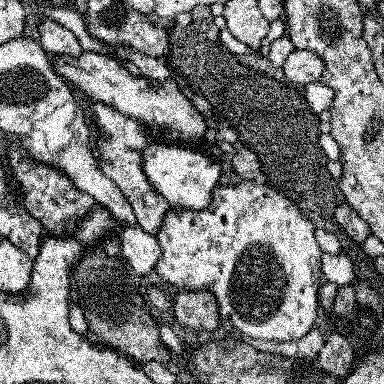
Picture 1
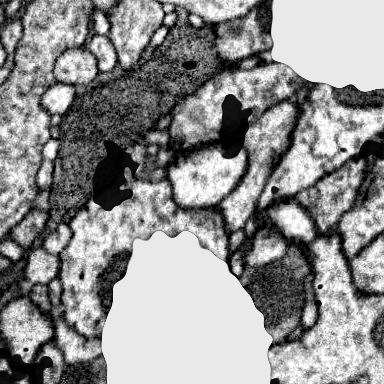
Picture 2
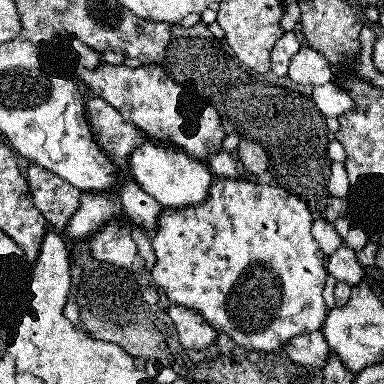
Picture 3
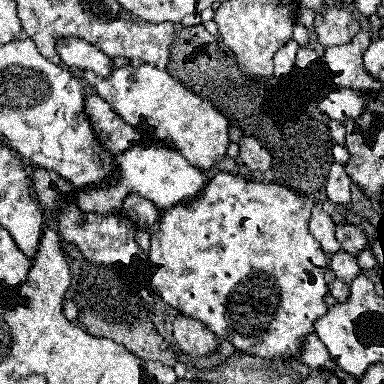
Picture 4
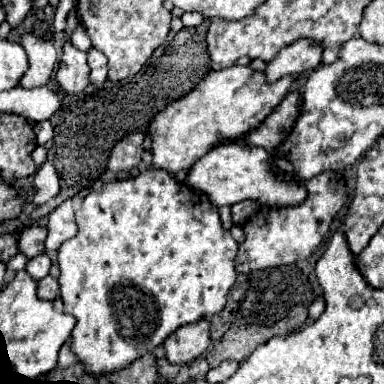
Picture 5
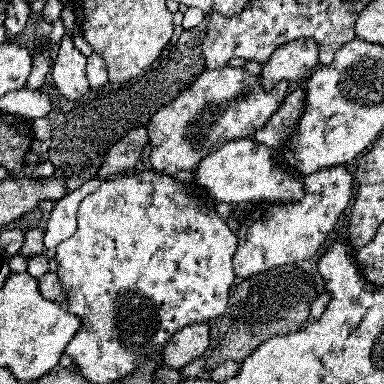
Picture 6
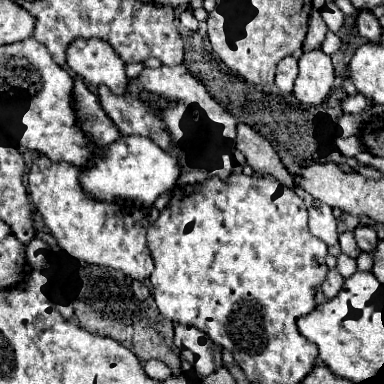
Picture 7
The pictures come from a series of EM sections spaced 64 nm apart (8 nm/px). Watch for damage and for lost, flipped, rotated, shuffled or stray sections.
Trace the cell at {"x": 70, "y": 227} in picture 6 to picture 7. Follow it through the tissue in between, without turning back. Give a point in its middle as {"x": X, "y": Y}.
{"x": 322, "y": 223}

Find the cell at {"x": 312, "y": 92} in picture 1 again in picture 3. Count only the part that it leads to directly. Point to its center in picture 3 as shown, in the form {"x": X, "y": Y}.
{"x": 332, "y": 101}

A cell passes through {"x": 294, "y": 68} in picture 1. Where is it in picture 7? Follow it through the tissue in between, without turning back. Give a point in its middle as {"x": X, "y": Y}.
{"x": 315, "y": 82}

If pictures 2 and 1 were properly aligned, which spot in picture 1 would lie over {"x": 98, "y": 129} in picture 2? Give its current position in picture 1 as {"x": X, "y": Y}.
{"x": 285, "y": 129}

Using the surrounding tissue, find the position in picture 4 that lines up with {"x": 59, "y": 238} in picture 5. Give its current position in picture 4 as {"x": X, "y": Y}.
{"x": 324, "y": 238}

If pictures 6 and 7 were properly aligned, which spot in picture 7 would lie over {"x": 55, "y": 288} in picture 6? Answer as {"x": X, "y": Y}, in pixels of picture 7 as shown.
{"x": 328, "y": 288}

